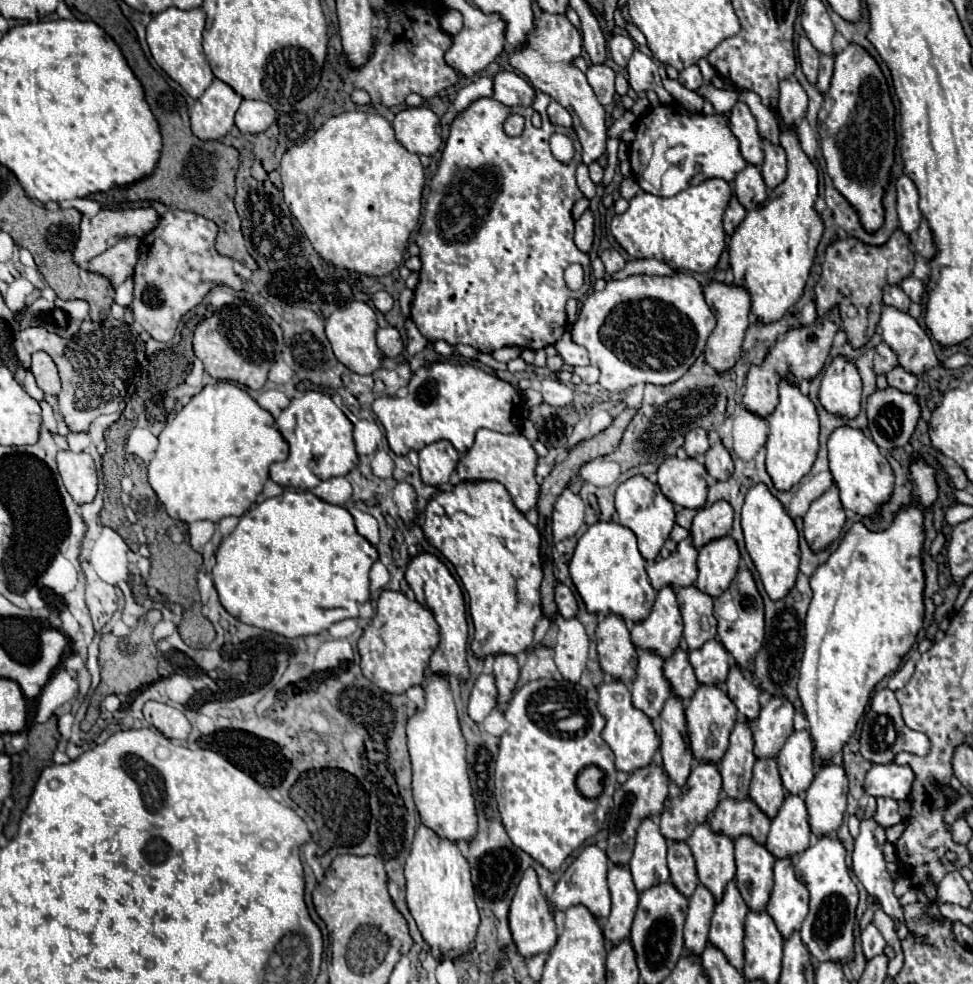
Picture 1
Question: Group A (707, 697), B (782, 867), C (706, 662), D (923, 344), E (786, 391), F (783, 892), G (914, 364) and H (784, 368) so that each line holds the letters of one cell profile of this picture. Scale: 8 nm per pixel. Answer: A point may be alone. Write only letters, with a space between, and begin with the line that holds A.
A
B F
C
D G
E
H

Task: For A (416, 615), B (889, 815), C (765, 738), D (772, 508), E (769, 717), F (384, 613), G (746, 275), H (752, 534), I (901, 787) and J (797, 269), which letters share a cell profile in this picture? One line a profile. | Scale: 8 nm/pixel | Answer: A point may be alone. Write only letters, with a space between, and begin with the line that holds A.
A F
B
C E
D H
G J
I

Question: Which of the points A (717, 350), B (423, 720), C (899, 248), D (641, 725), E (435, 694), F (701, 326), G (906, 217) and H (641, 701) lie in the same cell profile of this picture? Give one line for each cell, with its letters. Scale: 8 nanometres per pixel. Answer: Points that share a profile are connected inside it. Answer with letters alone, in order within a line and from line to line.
A
B E
C
D
F
G
H

